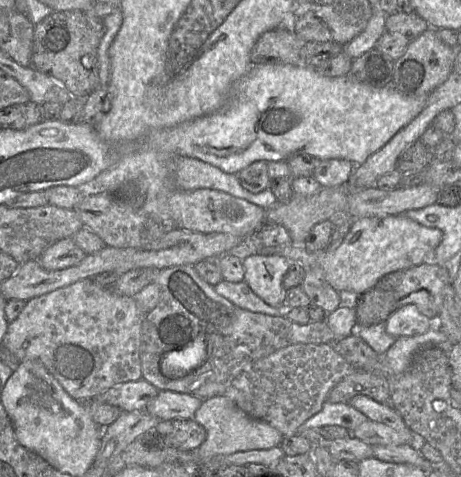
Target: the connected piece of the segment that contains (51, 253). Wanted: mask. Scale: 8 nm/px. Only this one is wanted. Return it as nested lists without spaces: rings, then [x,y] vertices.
[[[70,237],[47,248],[38,261],[44,269],[54,271],[77,266],[86,256],[87,254]]]

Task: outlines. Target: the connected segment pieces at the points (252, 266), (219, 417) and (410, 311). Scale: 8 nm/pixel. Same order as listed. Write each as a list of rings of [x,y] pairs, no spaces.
[[[251,255],[242,260],[244,266],[243,281],[265,303],[274,308],[285,310],[283,278],[290,261],[279,255]]]
[[[216,396],[203,400],[193,419],[206,430],[205,441],[197,448],[200,458],[214,458],[249,450],[270,449],[280,446],[284,436],[269,423],[255,419],[241,410],[231,399]]]
[[[414,304],[397,308],[385,322],[386,332],[395,338],[423,334],[433,325],[433,319],[422,314]]]

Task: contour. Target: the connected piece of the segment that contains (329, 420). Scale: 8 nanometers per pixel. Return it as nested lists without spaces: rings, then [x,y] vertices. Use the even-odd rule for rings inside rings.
[[[326,401],[317,414],[301,425],[298,429],[298,435],[301,435],[301,432],[305,430],[327,425],[341,426],[353,431],[368,420],[368,417],[349,403],[330,403]]]

